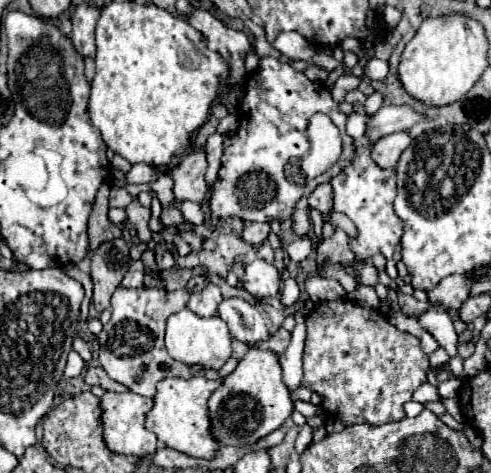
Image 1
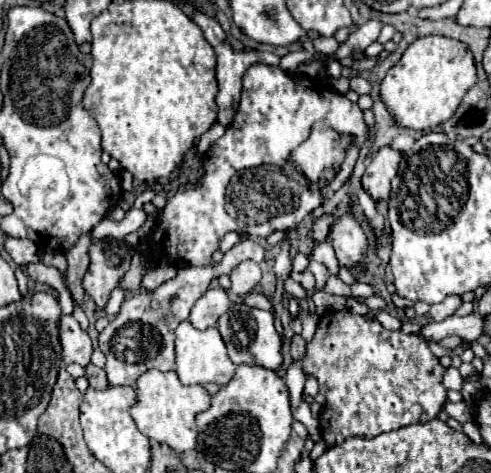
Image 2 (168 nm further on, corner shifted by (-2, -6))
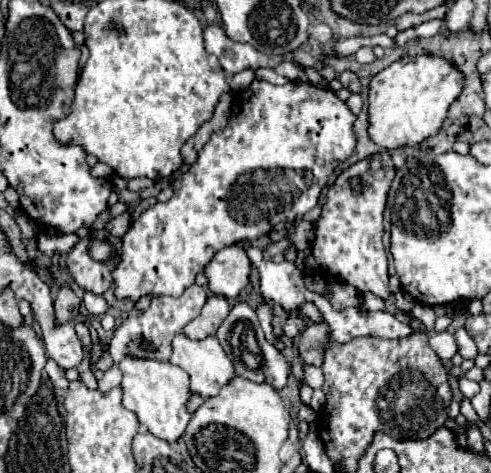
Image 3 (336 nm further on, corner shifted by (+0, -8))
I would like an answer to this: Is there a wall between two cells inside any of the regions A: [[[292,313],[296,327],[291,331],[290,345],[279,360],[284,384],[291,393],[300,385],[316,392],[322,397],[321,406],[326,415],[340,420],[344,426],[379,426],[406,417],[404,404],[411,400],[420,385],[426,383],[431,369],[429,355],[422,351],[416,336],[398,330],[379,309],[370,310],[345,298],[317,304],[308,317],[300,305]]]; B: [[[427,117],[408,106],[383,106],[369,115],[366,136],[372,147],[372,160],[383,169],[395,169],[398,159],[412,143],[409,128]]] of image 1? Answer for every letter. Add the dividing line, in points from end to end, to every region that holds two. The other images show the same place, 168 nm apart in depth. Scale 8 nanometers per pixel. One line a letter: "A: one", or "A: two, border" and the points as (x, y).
A: two, border (305, 317), (304, 324), (306, 330), (301, 355), (301, 384)
B: two, border (406, 131), (388, 133), (373, 143)

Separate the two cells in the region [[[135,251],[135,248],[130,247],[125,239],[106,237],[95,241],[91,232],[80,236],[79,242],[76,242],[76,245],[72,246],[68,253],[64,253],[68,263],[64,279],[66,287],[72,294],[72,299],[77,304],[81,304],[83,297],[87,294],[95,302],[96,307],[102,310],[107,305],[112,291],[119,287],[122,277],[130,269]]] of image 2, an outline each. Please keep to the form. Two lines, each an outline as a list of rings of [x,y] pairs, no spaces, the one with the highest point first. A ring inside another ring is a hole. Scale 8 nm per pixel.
[[[88,232],[80,236],[79,242],[76,242],[76,245],[72,246],[68,253],[64,253],[68,263],[68,270],[64,278],[65,284],[77,304],[81,304],[86,294],[82,280],[88,270],[88,265],[90,265],[89,250],[94,241],[91,232]]]
[[[106,237],[96,240],[90,246],[90,265],[82,280],[85,293],[89,295],[96,307],[102,310],[115,288],[130,269],[135,253],[125,239]]]

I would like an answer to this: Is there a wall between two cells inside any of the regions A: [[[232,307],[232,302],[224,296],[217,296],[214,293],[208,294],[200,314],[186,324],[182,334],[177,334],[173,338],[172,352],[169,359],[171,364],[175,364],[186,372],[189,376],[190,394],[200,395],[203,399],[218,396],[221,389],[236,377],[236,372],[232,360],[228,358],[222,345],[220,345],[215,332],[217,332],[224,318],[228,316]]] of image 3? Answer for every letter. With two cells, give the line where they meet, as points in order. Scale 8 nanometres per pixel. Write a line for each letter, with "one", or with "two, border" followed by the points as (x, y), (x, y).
A: two, border (182, 333), (191, 339), (203, 339), (210, 335), (214, 336)

